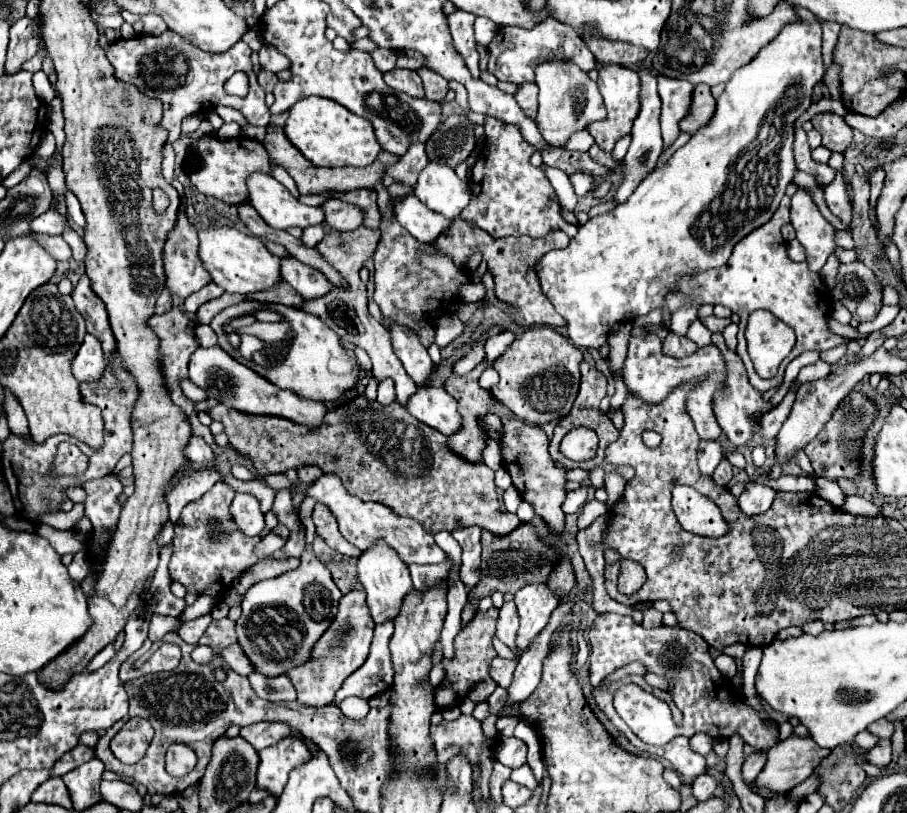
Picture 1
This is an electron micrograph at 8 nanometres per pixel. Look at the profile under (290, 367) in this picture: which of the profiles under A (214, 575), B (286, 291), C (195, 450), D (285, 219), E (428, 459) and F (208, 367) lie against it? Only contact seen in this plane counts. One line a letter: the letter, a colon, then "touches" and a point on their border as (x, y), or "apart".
A: apart
B: touches (275, 303)
C: apart
D: apart
E: touches (339, 402)
F: touches (285, 388)

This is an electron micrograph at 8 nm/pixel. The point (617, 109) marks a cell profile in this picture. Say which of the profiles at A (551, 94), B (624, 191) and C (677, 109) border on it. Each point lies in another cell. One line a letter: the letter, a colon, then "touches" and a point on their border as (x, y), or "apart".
A: touches (603, 103)
B: touches (638, 102)
C: apart

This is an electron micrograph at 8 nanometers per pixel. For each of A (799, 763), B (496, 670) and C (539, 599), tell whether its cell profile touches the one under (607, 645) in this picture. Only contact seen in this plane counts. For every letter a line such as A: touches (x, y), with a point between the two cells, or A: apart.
A: touches (773, 746)
B: apart
C: apart

